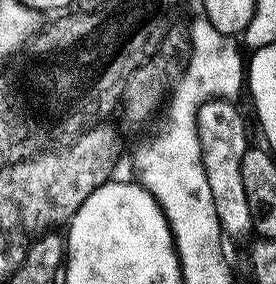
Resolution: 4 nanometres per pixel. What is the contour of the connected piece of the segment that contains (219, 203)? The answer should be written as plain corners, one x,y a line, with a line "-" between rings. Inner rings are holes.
209,100
197,112
201,161
207,174
207,187
211,190
211,202
215,202
222,233
233,240
241,240
253,232
251,206
247,206
247,193
243,191
243,154
247,147
245,120
237,106
228,100

